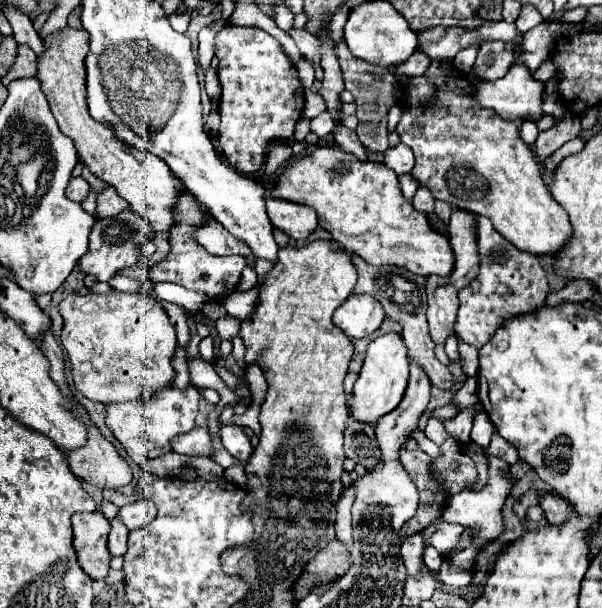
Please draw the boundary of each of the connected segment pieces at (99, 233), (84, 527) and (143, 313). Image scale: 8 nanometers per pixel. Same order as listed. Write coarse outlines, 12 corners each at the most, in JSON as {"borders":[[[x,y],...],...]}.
{"borders":[[[138,211],[98,219],[82,273],[110,281],[154,233]],[[100,511],[76,513],[78,563],[94,581],[110,571],[110,521]],[[72,293],[60,341],[104,405],[172,383],[176,331],[142,293]]]}

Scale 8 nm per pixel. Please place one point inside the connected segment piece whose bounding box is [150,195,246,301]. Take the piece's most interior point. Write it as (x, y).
(189, 265)

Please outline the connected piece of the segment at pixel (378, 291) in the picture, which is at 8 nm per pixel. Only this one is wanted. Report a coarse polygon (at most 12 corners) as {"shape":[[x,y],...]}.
{"shape":[[348,253],[354,293],[374,297],[404,327],[404,343],[434,387],[454,377],[426,333],[426,279]]}

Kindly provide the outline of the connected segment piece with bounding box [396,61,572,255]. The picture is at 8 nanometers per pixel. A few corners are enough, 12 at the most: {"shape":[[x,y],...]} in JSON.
{"shape":[[432,61],[396,131],[412,177],[520,251],[572,237],[522,121]]}

